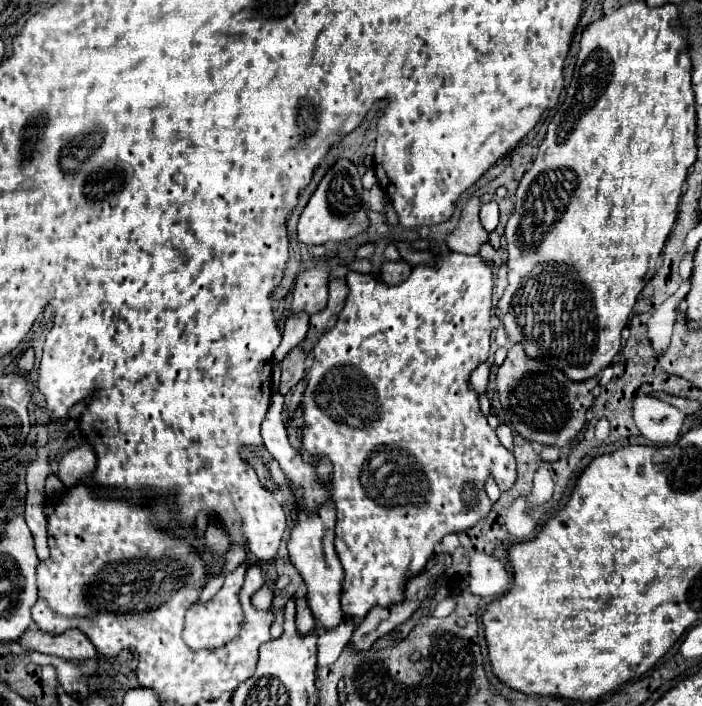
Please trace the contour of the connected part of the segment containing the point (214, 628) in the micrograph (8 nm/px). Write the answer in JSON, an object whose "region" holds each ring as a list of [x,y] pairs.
{"region":[[[240,564],[234,572],[230,572],[224,580],[224,586],[220,588],[220,592],[204,602],[204,604],[194,604],[188,612],[186,612],[186,620],[184,620],[184,642],[186,646],[190,646],[192,650],[214,650],[220,646],[226,646],[232,638],[238,636],[242,622],[244,622],[244,612],[240,606],[240,588],[244,582],[244,572],[246,572],[246,564]]]}

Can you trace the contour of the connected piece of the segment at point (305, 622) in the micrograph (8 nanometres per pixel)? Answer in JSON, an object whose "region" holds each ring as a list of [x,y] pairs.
{"region":[[[294,596],[294,600],[296,600],[296,626],[298,626],[300,632],[306,634],[306,632],[314,630],[316,620],[314,620],[304,596]]]}

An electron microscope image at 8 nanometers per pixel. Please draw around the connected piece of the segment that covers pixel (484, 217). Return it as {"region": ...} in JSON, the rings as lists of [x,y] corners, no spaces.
{"region":[[[492,200],[488,204],[482,204],[480,208],[480,222],[484,230],[490,234],[498,226],[498,204]]]}

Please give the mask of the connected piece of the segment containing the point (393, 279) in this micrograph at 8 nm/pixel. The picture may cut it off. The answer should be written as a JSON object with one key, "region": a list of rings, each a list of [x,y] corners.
{"region":[[[398,260],[398,262],[384,262],[380,266],[380,280],[394,286],[394,284],[400,284],[404,282],[408,276],[410,276],[410,264],[406,264],[404,260]]]}

